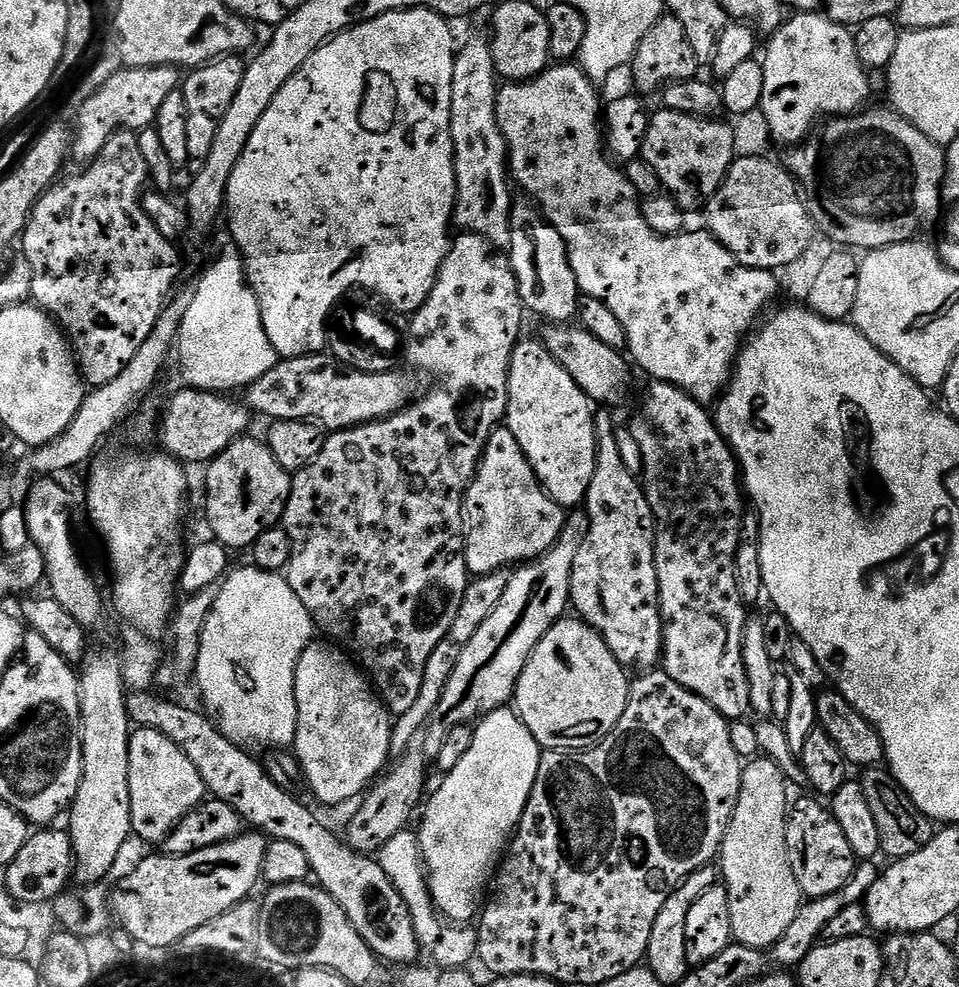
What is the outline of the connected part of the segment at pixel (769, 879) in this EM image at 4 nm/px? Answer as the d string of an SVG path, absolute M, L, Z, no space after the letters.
M749 759L744 764L736 809L718 853L718 872L730 898L733 941L761 950L771 949L786 934L802 903L786 850L790 815L787 787L783 770L773 760Z

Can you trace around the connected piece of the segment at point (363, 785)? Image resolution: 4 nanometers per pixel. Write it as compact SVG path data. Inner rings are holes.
M323 643L308 644L296 663L298 722L294 755L300 761L306 788L308 784L309 790L324 804L344 804L356 795L359 797L385 771L389 763L388 756L392 752L394 720L365 673L358 667L357 661L335 643Z

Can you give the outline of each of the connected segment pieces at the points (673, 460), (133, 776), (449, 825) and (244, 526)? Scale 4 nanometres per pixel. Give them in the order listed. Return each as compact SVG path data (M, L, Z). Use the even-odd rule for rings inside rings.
M659 382L649 383L648 393L644 396L644 413L630 424L634 438L638 442L638 450L642 450L644 459L644 470L642 473L642 483L644 493L650 502L652 517L656 520L656 569L658 570L658 598L660 599L660 617L664 623L664 655L662 657L663 671L668 673L674 682L678 682L686 690L698 694L714 710L723 714L724 719L729 722L740 722L745 719L744 715L750 712L750 678L746 678L746 666L742 648L744 646L744 625L746 623L746 605L738 594L738 582L736 581L736 559L738 558L738 546L740 545L740 535L746 515L746 500L742 495L742 476L738 471L736 453L729 446L723 434L716 426L716 421L710 415L709 409L694 399L690 394L686 394L681 388L675 388L673 384L661 384ZM652 428L660 428L657 436L652 436Z
M137 727L130 738L130 818L133 833L159 845L169 834L206 799L202 774L194 770L194 762L178 750L166 734L158 730Z
M508 706L496 708L475 725L474 742L470 742L470 750L466 750L462 762L458 762L458 766L454 766L454 770L443 777L444 781L433 794L432 801L431 796L427 801L428 809L427 804L423 809L424 821L418 827L420 855L426 869L428 889L432 892L432 903L445 921L464 926L477 919L506 849L520 827L530 790L536 781L541 755L540 743L534 734L530 734L515 711Z
M241 438L231 444L222 454L207 465L208 477L204 484L208 487L208 497L204 500L204 508L208 511L208 524L212 527L215 543L223 544L229 550L235 548L251 549L255 540L268 528L275 528L283 521L284 507L290 498L292 476L278 466L274 454L268 449L263 439L248 440Z

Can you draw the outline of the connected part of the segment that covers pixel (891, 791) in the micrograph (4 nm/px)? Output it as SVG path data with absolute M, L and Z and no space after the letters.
M887 767L863 769L859 781L874 814L878 835L882 837L880 851L885 857L888 855L892 860L901 860L903 856L918 854L918 850L931 842L934 835L933 821L924 816L918 806L914 806L910 794L902 790L898 778L894 778L894 774Z

